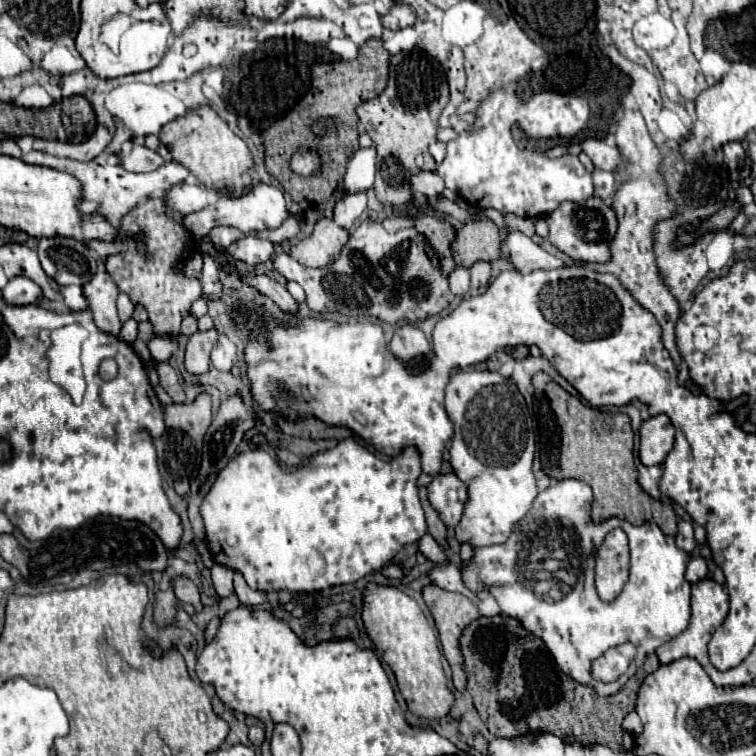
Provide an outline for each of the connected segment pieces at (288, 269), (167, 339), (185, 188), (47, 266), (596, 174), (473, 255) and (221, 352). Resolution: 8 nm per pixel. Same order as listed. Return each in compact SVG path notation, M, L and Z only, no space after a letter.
M365 221L359 227L355 227L349 235L347 245L341 249L341 255L337 261L323 269L311 269L303 267L295 259L291 259L287 253L277 255L275 259L277 271L287 281L297 281L305 293L307 293L307 305L315 313L341 313L345 317L375 317L379 321L385 321L389 325L397 325L401 321L405 323L419 323L425 321L431 315L441 313L449 307L449 301L453 299L449 291L447 277L441 273L441 263L437 253L429 247L427 239L417 229L401 229L397 233L387 233L379 221Z
M157 335L149 341L149 351L151 351L153 359L157 359L157 361L167 361L177 349L179 349L179 343L171 335Z
M179 183L171 189L167 205L169 205L169 215L183 223L183 217L193 213L193 211L201 211L203 207L209 205L209 193L197 185L187 185L187 183Z
M41 237L37 253L43 271L61 287L85 285L97 271L89 247L71 237Z
M595 169L595 171L591 173L591 177L593 177L595 195L601 197L603 201L609 201L609 197L613 197L613 193L615 193L615 177L613 177L613 173Z
M469 221L457 231L453 259L457 267L471 267L477 261L495 261L501 257L501 231L489 221Z
M225 335L219 337L217 345L211 351L211 363L219 369L219 371L231 371L233 361L237 357L237 347L231 339L227 339Z

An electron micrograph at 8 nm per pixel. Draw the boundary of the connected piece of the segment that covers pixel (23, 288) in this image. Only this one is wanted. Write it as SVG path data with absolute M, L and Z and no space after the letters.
M13 277L3 289L1 289L3 301L7 305L31 305L37 303L41 297L41 289L25 277Z

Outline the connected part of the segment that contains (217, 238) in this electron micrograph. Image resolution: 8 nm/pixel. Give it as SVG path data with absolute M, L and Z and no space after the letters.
M217 225L217 227L213 227L213 229L209 231L211 241L213 241L217 247L221 247L221 249L225 249L229 243L241 239L243 235L245 235L245 233L241 233L239 229L227 227L227 225Z

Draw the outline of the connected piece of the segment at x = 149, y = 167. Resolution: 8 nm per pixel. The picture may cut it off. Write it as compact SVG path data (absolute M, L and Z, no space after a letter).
M133 145L131 155L125 157L121 165L127 171L155 171L159 165L163 165L163 157L143 145Z

